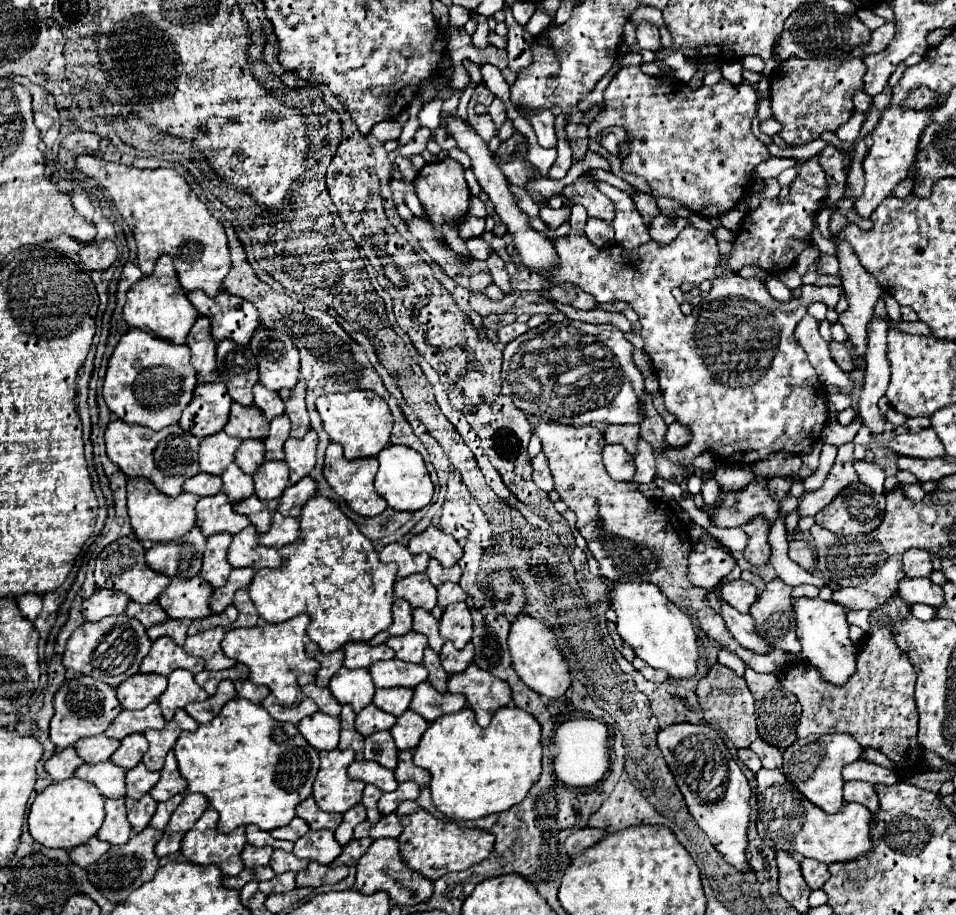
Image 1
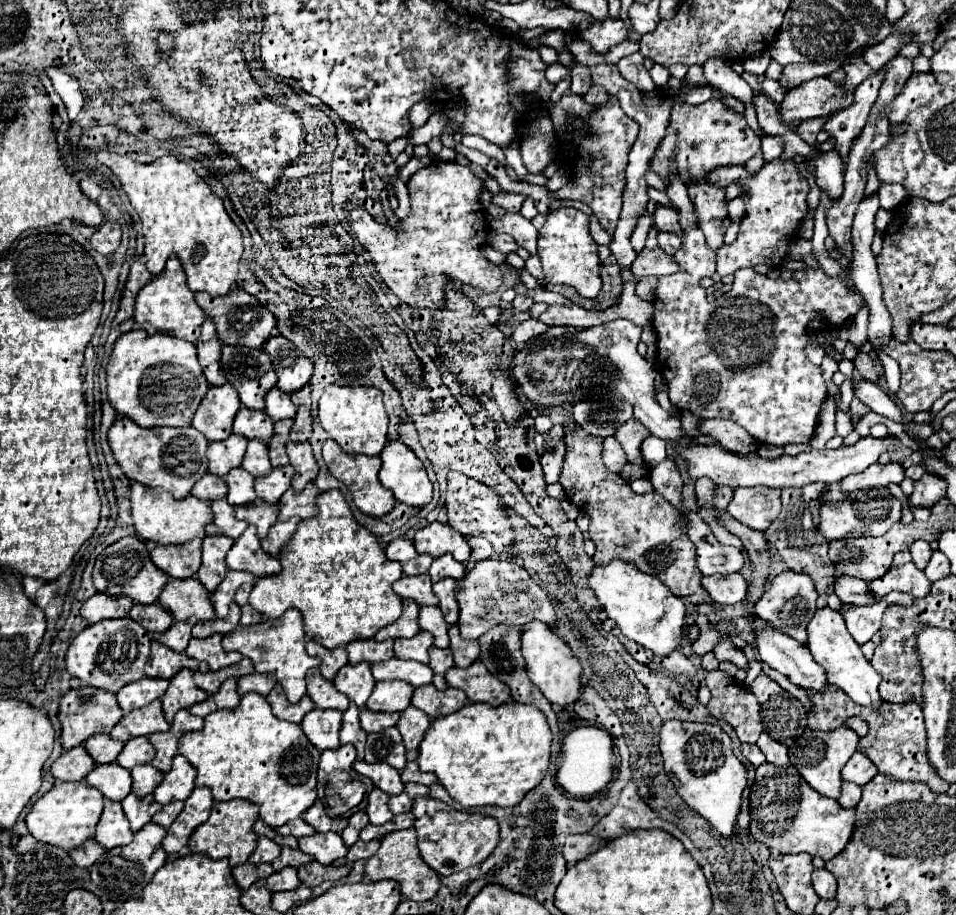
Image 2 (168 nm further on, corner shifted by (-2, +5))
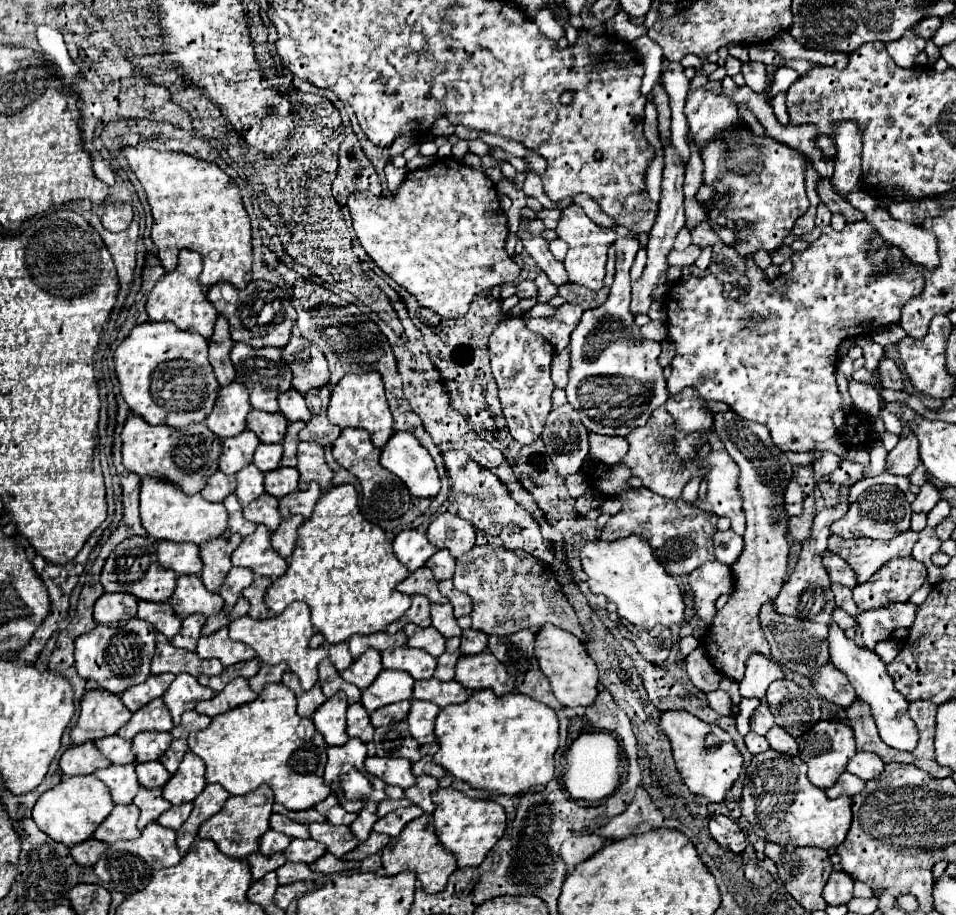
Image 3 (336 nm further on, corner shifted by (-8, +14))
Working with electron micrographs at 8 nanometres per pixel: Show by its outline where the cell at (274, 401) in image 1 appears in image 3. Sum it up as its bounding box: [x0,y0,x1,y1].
[278,390,312,422]

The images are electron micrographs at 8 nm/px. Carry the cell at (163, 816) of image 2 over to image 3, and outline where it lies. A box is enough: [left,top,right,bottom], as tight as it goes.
[158,802,192,830]

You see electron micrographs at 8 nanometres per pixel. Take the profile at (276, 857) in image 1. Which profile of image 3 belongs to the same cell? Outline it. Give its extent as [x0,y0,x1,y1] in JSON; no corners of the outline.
[284,838,326,864]

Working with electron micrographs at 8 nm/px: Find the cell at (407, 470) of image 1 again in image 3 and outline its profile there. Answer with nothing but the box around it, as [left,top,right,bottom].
[380,432,440,498]

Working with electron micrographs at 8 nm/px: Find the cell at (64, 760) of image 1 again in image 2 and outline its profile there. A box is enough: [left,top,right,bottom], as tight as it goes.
[50,745,94,781]

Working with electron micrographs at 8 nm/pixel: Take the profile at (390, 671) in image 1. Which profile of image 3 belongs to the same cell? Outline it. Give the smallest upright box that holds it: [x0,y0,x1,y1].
[382,646,436,680]

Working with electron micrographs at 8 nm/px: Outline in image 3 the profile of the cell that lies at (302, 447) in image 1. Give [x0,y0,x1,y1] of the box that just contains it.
[298,442,334,490]

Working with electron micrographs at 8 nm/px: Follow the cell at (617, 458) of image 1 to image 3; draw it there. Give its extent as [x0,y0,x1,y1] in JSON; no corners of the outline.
[589,432,628,466]

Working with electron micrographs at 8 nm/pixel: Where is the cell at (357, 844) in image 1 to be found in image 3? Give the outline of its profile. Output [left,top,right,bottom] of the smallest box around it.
[344,832,390,860]

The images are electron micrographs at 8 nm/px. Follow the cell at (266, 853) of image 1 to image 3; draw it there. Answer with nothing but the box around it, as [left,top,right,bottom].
[260,830,290,856]

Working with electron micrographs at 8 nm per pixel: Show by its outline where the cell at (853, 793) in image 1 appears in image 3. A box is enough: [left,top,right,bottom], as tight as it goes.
[826,772,864,798]

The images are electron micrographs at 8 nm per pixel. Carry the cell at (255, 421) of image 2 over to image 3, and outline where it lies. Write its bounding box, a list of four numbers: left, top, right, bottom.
[248,410,286,444]

